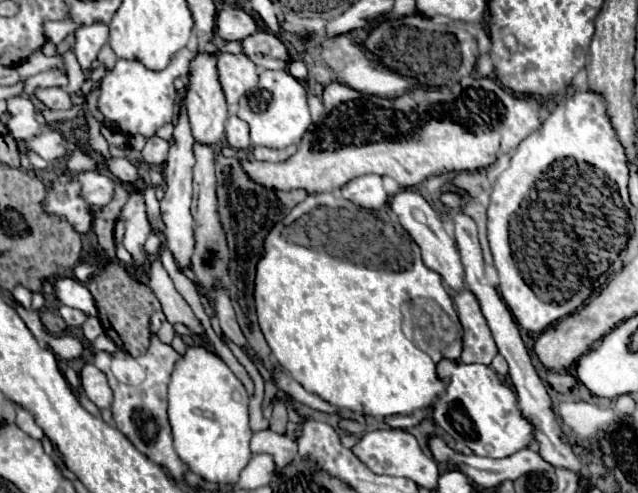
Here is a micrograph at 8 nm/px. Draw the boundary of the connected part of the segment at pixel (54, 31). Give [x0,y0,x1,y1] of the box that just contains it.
[45,21,79,45]

